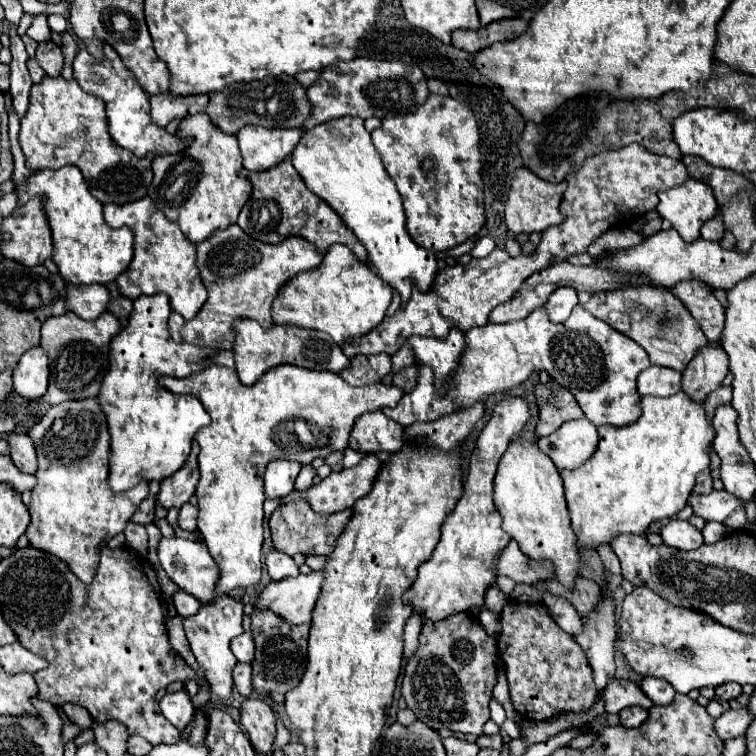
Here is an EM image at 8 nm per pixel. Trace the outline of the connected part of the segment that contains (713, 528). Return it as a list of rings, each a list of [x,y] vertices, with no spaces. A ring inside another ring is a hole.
[[[707,522],[705,528],[701,530],[701,534],[703,534],[703,542],[711,544],[711,542],[717,542],[725,536],[725,526],[719,522]]]

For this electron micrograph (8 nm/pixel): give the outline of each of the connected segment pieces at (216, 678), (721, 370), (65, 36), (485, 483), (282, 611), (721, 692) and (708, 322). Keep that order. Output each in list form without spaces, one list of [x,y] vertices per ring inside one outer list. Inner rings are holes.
[[[223,596],[213,604],[203,604],[195,616],[185,618],[185,634],[191,646],[193,656],[197,658],[199,668],[205,674],[205,680],[211,686],[211,692],[221,700],[231,698],[233,692],[233,668],[237,664],[233,652],[229,650],[231,638],[243,632],[243,604],[231,596]]]
[[[707,344],[687,364],[683,372],[683,390],[693,400],[705,400],[717,390],[723,378],[729,374],[729,360],[723,348]]]
[[[67,30],[61,32],[61,50],[63,50],[63,56],[65,56],[65,66],[63,66],[63,72],[61,74],[65,78],[71,78],[71,64],[75,60],[75,56],[77,56],[79,48],[75,44],[75,38]]]
[[[511,396],[495,406],[491,420],[481,430],[477,446],[471,454],[471,466],[463,496],[459,498],[453,514],[447,516],[435,552],[427,562],[419,566],[417,580],[405,594],[413,608],[423,612],[423,620],[443,620],[449,614],[467,612],[471,608],[483,606],[485,590],[491,584],[495,584],[491,564],[495,562],[495,556],[509,544],[511,538],[501,530],[501,516],[493,504],[493,478],[509,442],[519,436],[529,418],[529,402]]]
[[[313,570],[309,574],[287,576],[279,582],[271,582],[259,596],[255,608],[269,608],[291,624],[311,622],[311,612],[321,594],[323,580],[325,572]]]
[[[727,682],[727,684],[721,684],[715,688],[715,696],[717,698],[723,698],[723,700],[731,700],[731,698],[737,698],[741,694],[741,686],[735,684],[735,682]]]
[[[685,280],[673,286],[673,294],[687,306],[699,322],[709,342],[717,342],[725,326],[725,310],[713,296],[713,290],[699,280]]]

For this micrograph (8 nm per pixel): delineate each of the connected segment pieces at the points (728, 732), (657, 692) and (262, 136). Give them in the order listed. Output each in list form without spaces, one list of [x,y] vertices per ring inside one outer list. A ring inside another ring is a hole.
[[[739,708],[739,710],[727,710],[715,720],[715,732],[723,738],[737,738],[747,732],[749,724],[753,722],[753,716],[749,708]]]
[[[645,676],[641,682],[641,690],[653,700],[653,704],[669,704],[675,698],[675,690],[671,688],[671,684],[663,678],[655,678],[655,676]]]
[[[245,126],[237,134],[243,166],[251,172],[273,168],[293,152],[299,138],[299,130],[267,130],[259,126]]]

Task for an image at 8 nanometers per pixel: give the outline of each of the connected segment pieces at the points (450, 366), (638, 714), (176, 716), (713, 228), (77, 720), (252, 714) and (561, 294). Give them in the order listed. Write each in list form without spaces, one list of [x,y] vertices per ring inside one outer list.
[[[457,326],[451,328],[445,338],[425,338],[425,336],[409,336],[407,344],[413,350],[415,364],[429,366],[435,374],[435,386],[443,392],[449,376],[459,368],[459,358],[467,348],[465,332]]]
[[[631,706],[631,708],[625,708],[623,712],[619,712],[621,716],[621,724],[625,728],[637,728],[639,724],[643,724],[643,720],[647,720],[647,710],[639,708],[639,706]]]
[[[185,690],[175,692],[175,694],[165,694],[163,700],[159,702],[159,708],[161,708],[163,716],[179,732],[183,732],[187,728],[187,724],[193,720],[193,714],[195,714],[195,708],[191,704],[191,696]]]
[[[717,214],[715,218],[711,218],[711,220],[707,220],[707,222],[703,224],[703,228],[701,228],[701,238],[703,238],[703,240],[709,240],[709,242],[719,242],[719,240],[723,238],[723,232],[725,232],[723,220],[721,220],[721,216]]]
[[[65,704],[65,706],[63,706],[63,712],[73,720],[73,724],[77,724],[77,726],[83,728],[83,730],[93,724],[91,714],[89,714],[85,708],[77,706],[77,704]]]
[[[247,698],[241,704],[241,726],[245,728],[257,752],[271,754],[271,746],[275,740],[275,716],[265,700]]]
[[[561,286],[559,290],[555,290],[549,296],[545,308],[547,308],[549,318],[553,322],[563,322],[563,320],[569,318],[569,314],[571,314],[571,310],[573,310],[575,304],[577,304],[577,292],[575,292],[575,288]]]

